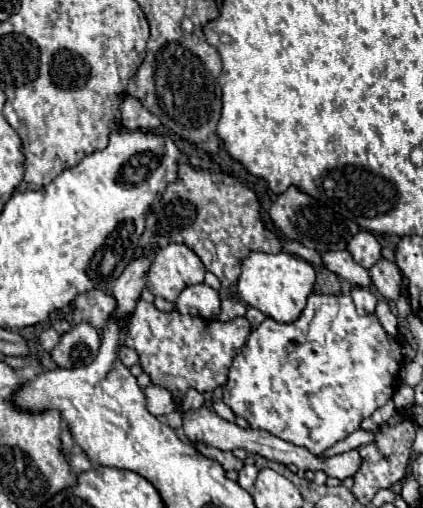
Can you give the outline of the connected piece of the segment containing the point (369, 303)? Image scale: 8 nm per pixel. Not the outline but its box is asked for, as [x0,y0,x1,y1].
[352,287,376,313]

